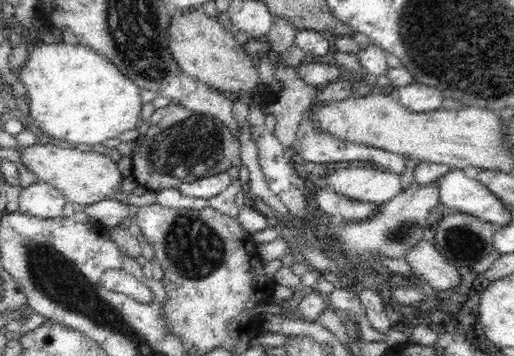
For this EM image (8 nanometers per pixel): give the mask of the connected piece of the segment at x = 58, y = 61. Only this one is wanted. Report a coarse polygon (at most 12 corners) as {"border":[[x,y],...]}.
{"border":[[37,42],[17,75],[56,143],[115,143],[141,88],[90,47]]}

